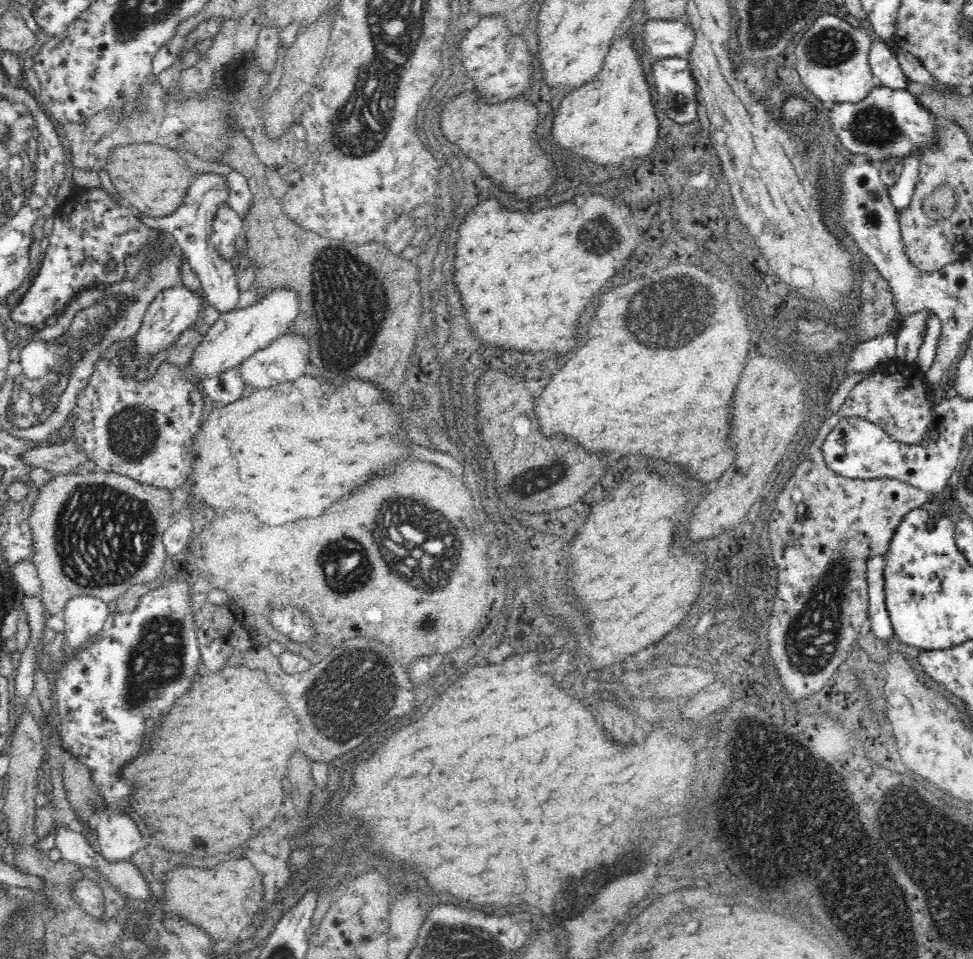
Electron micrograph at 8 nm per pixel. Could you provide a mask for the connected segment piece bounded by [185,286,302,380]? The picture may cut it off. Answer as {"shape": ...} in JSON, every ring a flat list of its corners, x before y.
{"shape":[[278,286,268,289,266,294,257,299,256,304,248,308,237,309,230,314,222,314,219,319,208,329,203,341,195,348,195,353,190,358,191,367,186,367,186,373,190,379,204,378,204,376,216,376,218,372,226,370,232,366,241,365,251,354,264,350,273,340,279,336,290,332,293,324,298,320,302,299,300,293,291,286]]}

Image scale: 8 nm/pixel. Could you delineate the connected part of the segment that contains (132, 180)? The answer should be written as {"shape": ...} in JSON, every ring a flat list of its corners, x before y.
{"shape":[[158,143,127,144,114,148,104,169,117,192,148,218,168,216,180,208,197,179,196,172,188,166,186,157,182,157,178,149]]}

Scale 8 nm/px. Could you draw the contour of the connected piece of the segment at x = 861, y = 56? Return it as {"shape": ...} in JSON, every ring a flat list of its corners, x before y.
{"shape":[[822,14,804,31,794,48,796,72,802,84,824,103,862,100,874,86,868,50,873,43,870,35,833,14]]}

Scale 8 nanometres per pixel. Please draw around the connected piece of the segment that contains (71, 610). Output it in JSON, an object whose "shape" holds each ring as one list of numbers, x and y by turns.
{"shape":[[93,594,70,596,63,606,65,655,70,656,102,630,108,604]]}

